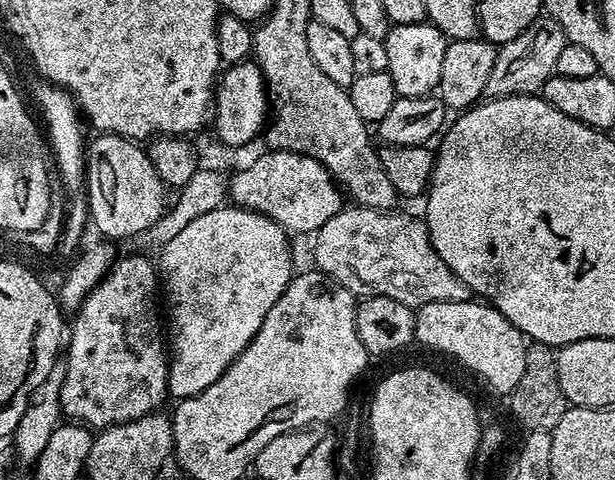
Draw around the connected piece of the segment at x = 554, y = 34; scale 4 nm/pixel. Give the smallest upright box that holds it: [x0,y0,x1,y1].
[485,17,567,97]

